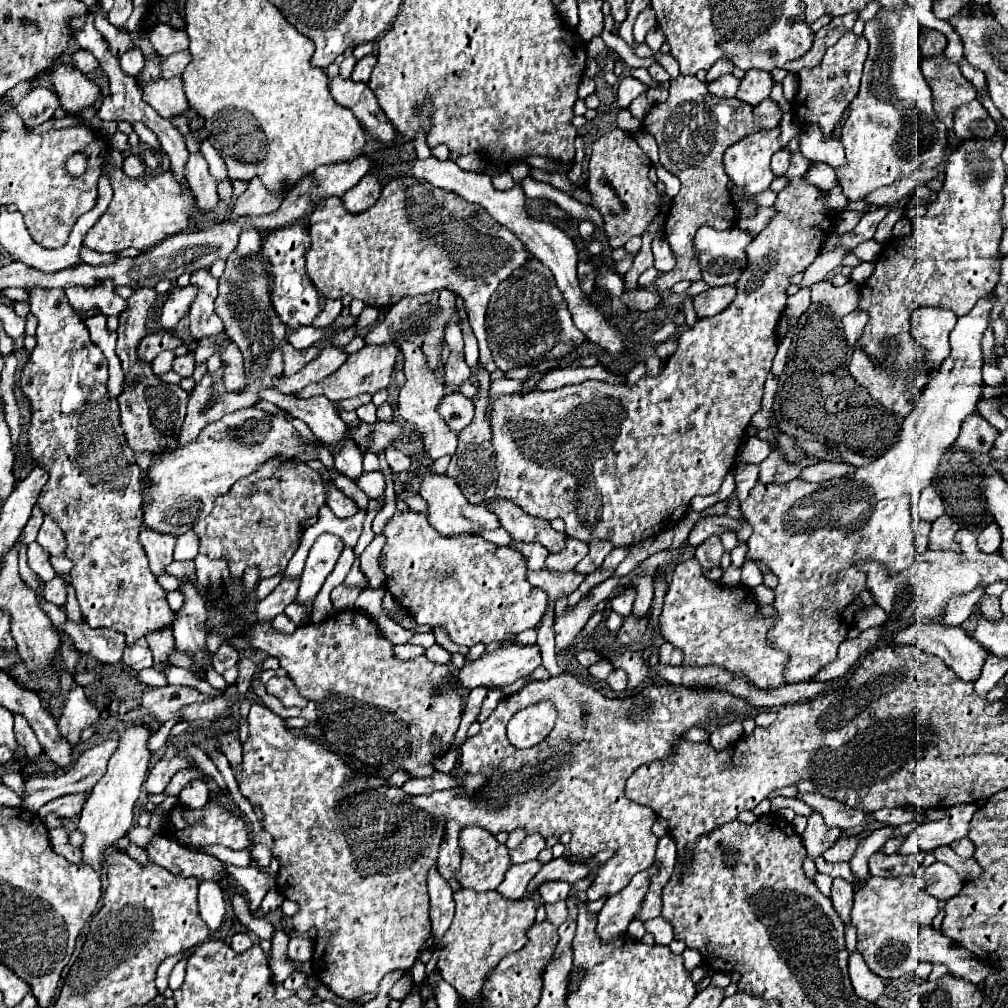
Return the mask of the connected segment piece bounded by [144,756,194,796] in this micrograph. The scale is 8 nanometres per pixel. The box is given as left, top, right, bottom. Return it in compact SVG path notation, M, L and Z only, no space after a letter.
M176 756L172 760L160 760L148 774L148 780L146 780L146 794L152 796L152 794L164 794L170 778L182 770L182 768L192 768L194 762L186 756Z

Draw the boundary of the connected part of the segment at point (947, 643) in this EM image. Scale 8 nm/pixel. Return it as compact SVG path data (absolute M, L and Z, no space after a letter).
M942 622L912 624L906 630L894 632L892 642L896 642L896 644L912 644L912 646L920 648L926 654L942 658L964 682L976 682L978 680L982 664L984 664L984 660L988 656L988 652L978 642L974 642L974 638L970 638L960 626L946 626Z

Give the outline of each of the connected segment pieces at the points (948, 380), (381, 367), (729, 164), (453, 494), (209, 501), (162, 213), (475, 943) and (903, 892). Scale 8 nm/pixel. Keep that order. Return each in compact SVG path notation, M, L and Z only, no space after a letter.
M992 294L992 298L986 298L986 302L978 302L978 306L974 306L966 316L958 318L950 334L950 356L930 378L930 384L926 386L918 406L904 420L898 444L890 452L874 460L870 466L856 468L852 476L832 478L830 482L822 484L802 482L800 478L788 484L758 482L750 490L748 498L740 502L744 518L754 528L748 540L748 554L745 559L766 562L770 570L778 576L778 586L774 588L774 608L778 610L778 618L776 626L768 634L768 640L790 654L790 662L786 664L784 674L786 682L802 682L806 678L812 678L824 664L832 662L836 658L840 642L846 640L848 624L854 624L854 612L874 604L872 594L866 590L866 574L856 568L862 558L872 558L886 564L892 574L904 570L914 560L914 534L910 528L912 490L924 490L926 486L930 486L942 462L942 454L954 444L964 418L976 410L976 404L982 398L982 336L990 324L990 312L994 304L996 294Z
M394 342L380 344L380 346L376 346L376 344L364 346L362 350L350 354L348 360L334 374L330 374L328 378L324 378L318 384L310 384L308 388L302 388L296 396L298 398L310 398L310 396L322 394L332 402L340 402L340 400L346 400L346 398L352 398L352 396L358 396L358 394L364 394L364 392L374 394L374 392L378 392L378 390L382 390L390 384L398 354L400 354L400 348Z
M780 126L772 130L760 130L732 144L724 152L726 174L746 194L764 192L774 180L770 158L774 152L782 150L780 134Z
M428 474L422 484L418 494L428 502L428 520L430 524L444 536L448 534L480 534L482 530L494 530L500 528L498 516L490 512L486 506L474 506L470 504L464 494L458 490L456 482L446 476L446 474Z
M244 408L226 414L222 420L208 424L190 444L154 460L142 488L144 526L172 536L188 532L194 522L210 514L218 496L226 494L234 482L256 472L272 458L278 458L280 462L308 462L316 460L318 454L312 440L300 436L292 426L288 412L278 410L276 414L270 414L258 408Z
M120 168L108 172L108 180L114 190L114 198L108 210L98 218L92 230L84 238L84 246L94 252L122 252L130 246L146 252L172 234L184 232L188 218L194 212L194 194L186 194L186 188L172 176L172 172L159 175L146 174L144 180L128 178Z
M466 888L454 892L454 904L454 920L446 930L444 938L436 944L436 948L442 950L436 968L462 998L484 1002L480 990L486 980L486 974L500 962L502 956L512 954L526 944L526 930L534 924L536 906L530 898L506 900L496 890L476 892Z
M872 876L866 886L856 890L852 924L858 930L858 952L864 956L868 968L888 980L900 978L912 972L918 962L932 962L948 966L948 972L956 978L966 978L972 984L982 984L990 974L986 962L978 962L968 950L954 944L944 934L932 928L932 920L938 914L938 900L924 892L922 876L900 878L876 878Z

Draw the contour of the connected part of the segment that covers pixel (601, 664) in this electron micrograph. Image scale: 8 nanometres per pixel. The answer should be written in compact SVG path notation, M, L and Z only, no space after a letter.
M598 660L596 664L592 664L592 666L588 668L588 672L590 672L590 676L594 676L594 678L598 678L598 680L606 680L608 674L612 672L612 666L610 666L610 662L606 662L606 660Z

